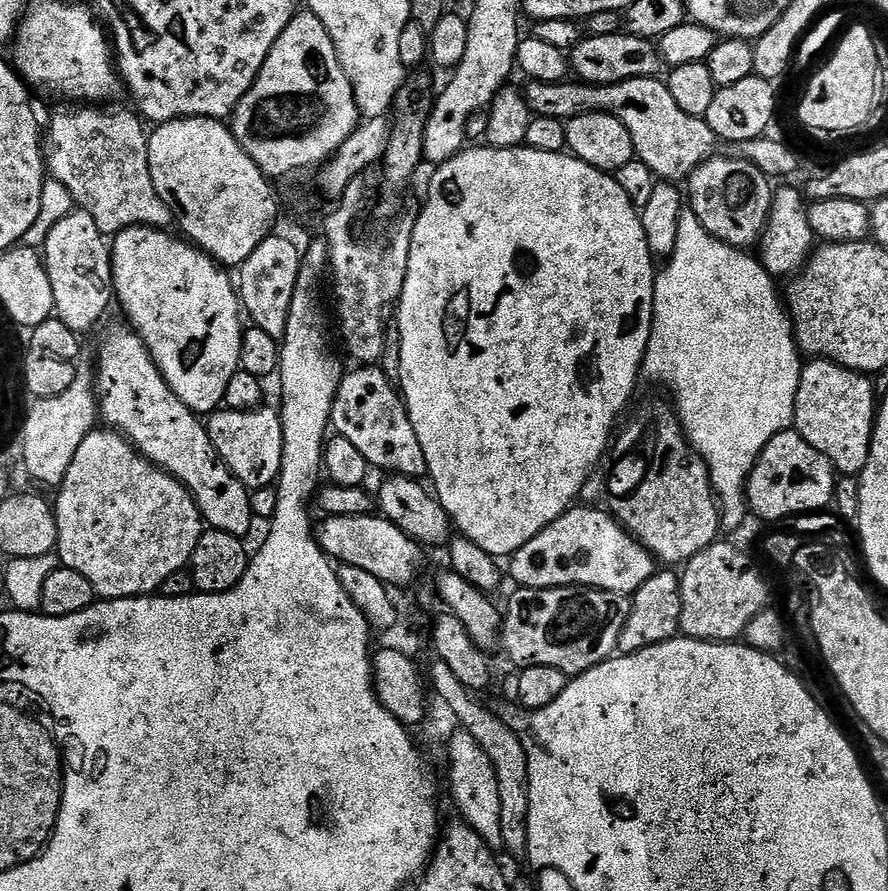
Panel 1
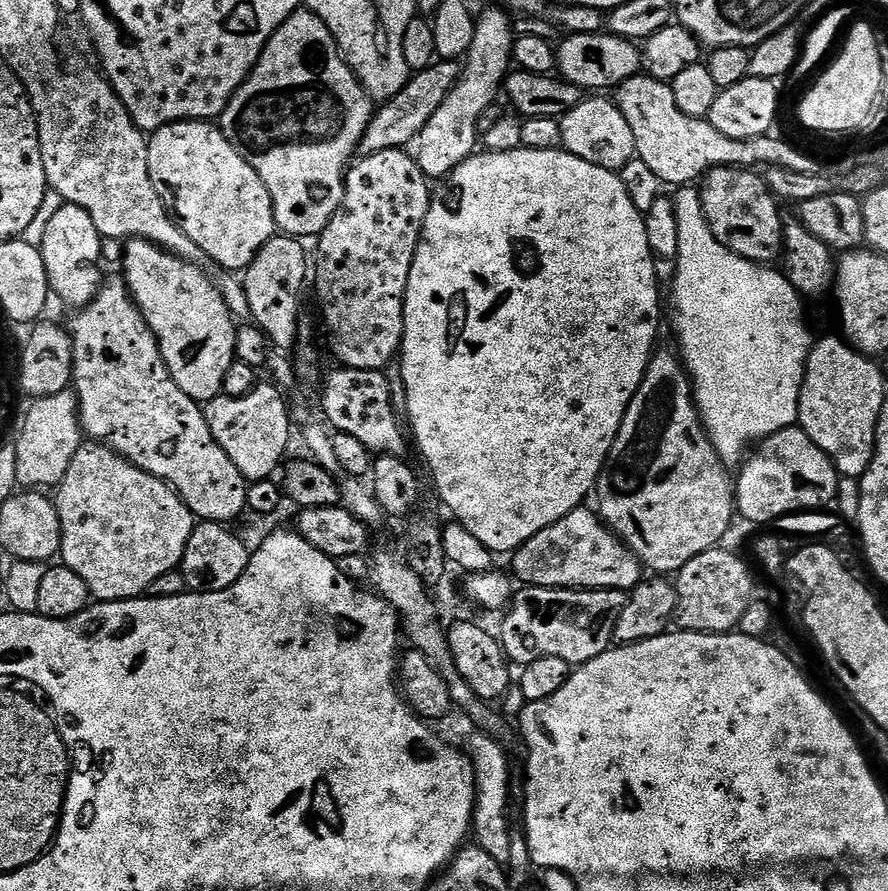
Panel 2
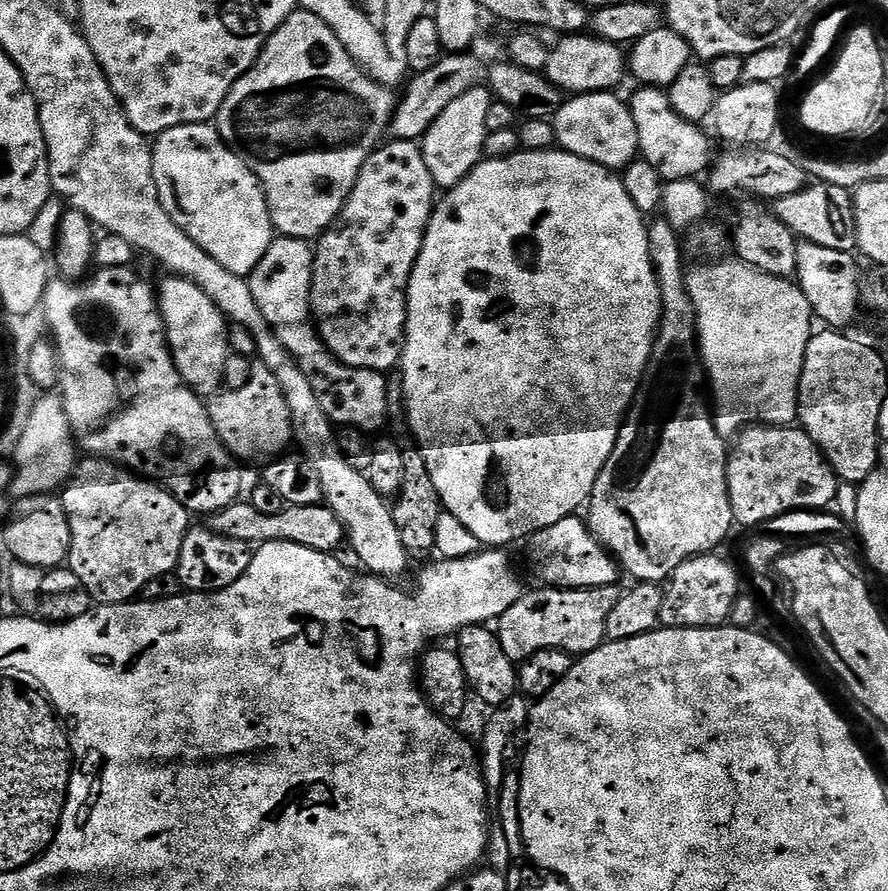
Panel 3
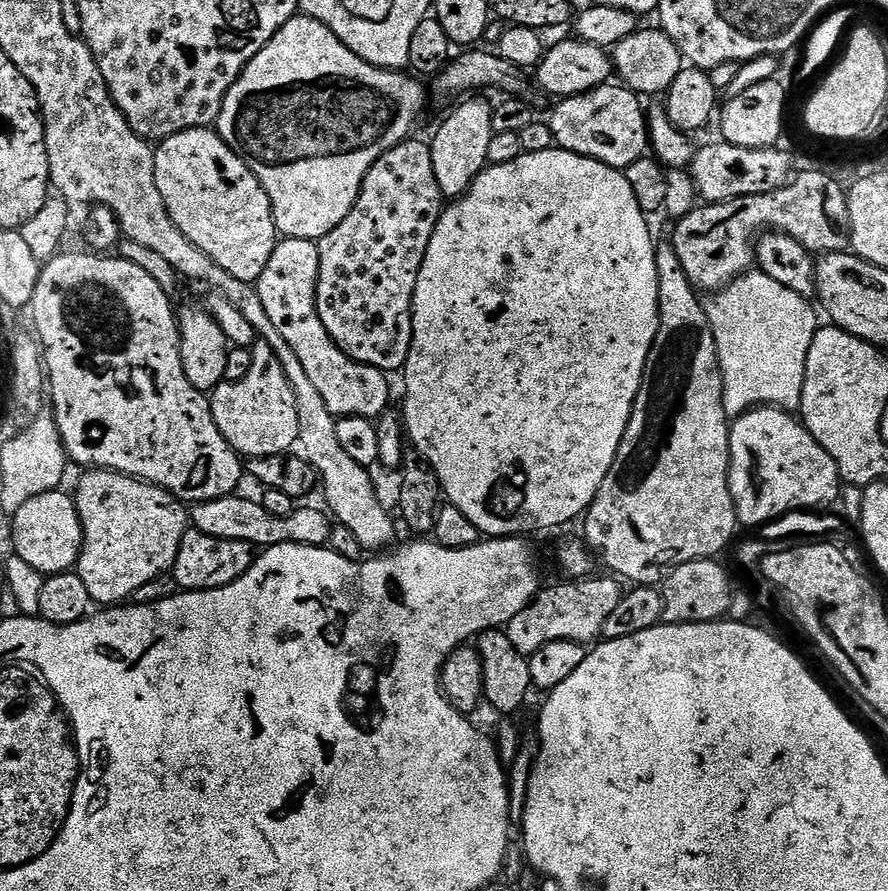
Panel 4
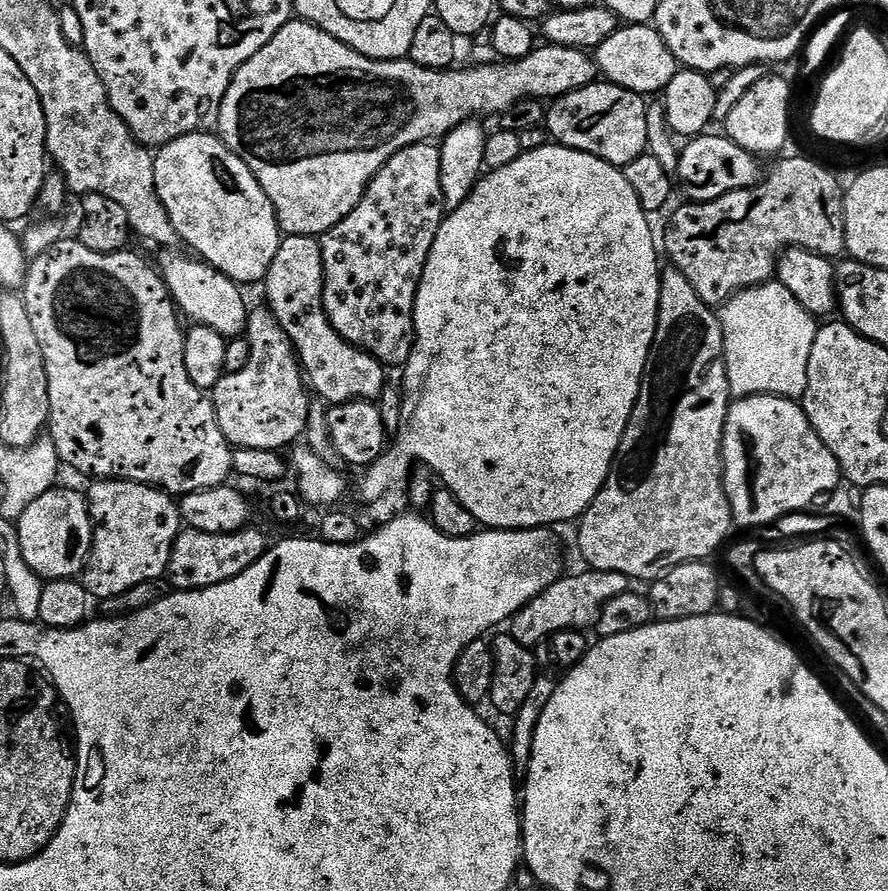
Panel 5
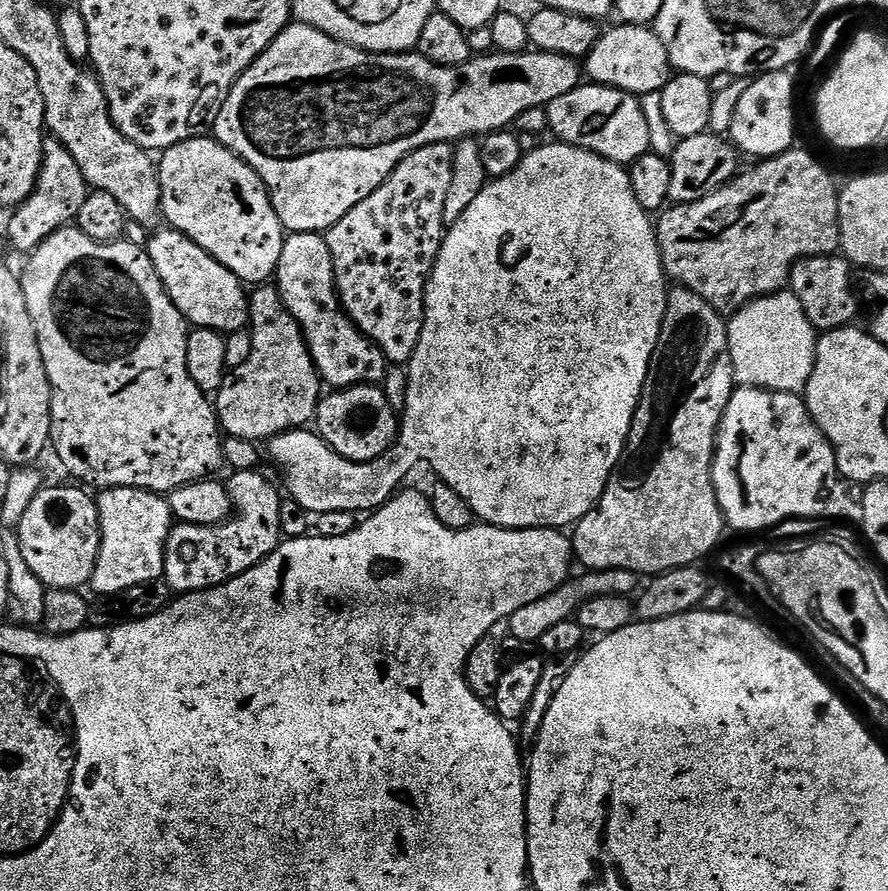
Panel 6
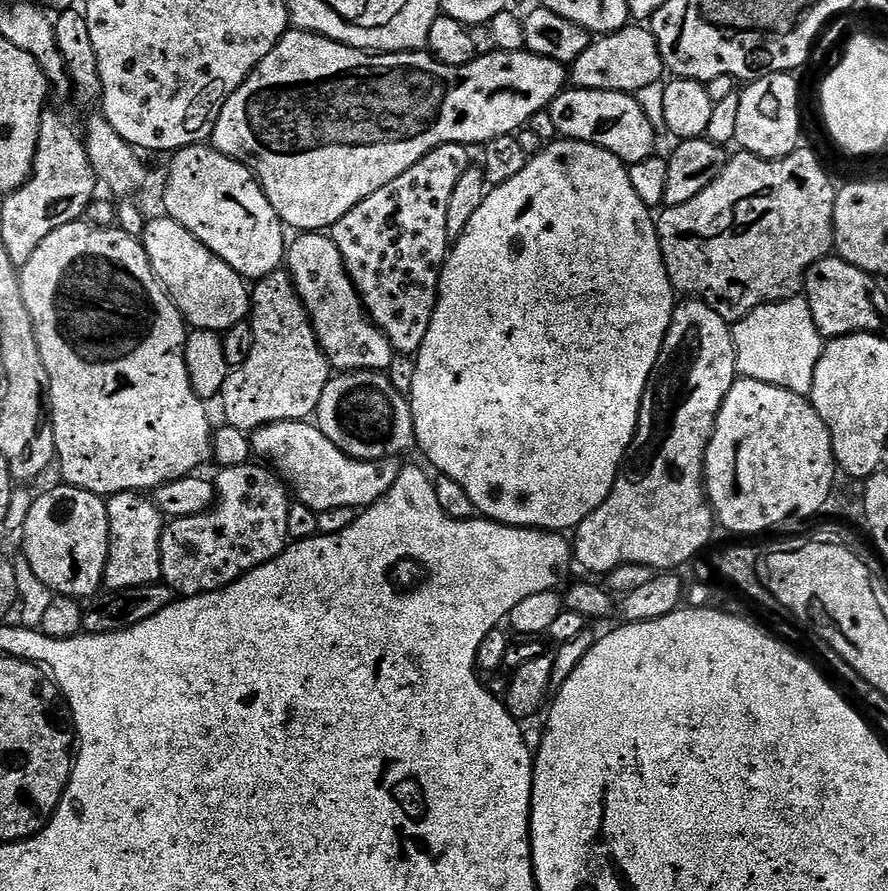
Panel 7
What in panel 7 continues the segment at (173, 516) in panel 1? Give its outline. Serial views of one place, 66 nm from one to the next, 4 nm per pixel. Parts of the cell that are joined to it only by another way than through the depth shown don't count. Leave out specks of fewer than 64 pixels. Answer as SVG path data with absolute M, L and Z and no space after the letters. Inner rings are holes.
M120 492L107 497L108 505L108 561L104 567L104 584L109 589L133 588L154 584L160 575L160 539L166 517L147 495Z

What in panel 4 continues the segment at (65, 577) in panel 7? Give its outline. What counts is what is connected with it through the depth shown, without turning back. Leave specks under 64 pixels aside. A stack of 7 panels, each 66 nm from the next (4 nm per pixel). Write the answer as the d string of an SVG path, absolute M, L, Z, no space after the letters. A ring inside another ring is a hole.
M64 490L38 494L38 498L30 498L22 510L18 510L11 517L15 556L22 558L34 570L44 573L45 577L56 576L60 572L73 571L80 557L80 551L84 545L84 531L80 525L80 519L76 513L76 502L71 495L68 496Z

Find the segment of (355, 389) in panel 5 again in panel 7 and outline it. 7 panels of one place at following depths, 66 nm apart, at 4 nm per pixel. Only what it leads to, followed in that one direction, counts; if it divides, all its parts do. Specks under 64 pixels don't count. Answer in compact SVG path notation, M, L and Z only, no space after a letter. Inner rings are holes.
M305 232L295 238L297 240L293 244L291 241L286 248L286 271L292 277L296 293L304 303L304 309L308 311L308 317L314 326L314 334L318 338L321 350L326 354L329 365L340 374L349 372L387 373L394 355L390 342L384 331L373 320L369 320L368 312L364 309L354 282L348 277L348 271L342 262L342 254L338 246L334 246L331 235L324 232Z

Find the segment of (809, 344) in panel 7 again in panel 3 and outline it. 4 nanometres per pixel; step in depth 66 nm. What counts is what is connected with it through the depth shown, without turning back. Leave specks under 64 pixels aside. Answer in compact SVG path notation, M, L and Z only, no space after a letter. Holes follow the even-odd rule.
M739 258L732 260L721 259L719 262L704 262L701 268L696 268L687 273L688 293L694 304L696 311L696 334L700 345L700 358L706 373L707 383L710 385L710 392L716 395L716 404L714 400L714 419L718 434L725 438L735 438L744 431L746 426L755 426L761 422L769 426L792 426L797 423L798 417L798 386L802 378L802 366L806 358L806 346L812 340L814 335L814 313L806 294L802 294L799 284L792 280L783 280L777 276L766 274L762 270L752 268Z

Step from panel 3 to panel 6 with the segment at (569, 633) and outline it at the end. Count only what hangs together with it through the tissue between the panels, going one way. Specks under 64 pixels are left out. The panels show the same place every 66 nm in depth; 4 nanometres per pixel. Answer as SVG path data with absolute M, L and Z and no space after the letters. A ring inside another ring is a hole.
M607 568L601 572L588 570L583 574L585 576L580 576L577 580L575 578L569 579L560 588L556 588L550 594L546 594L526 606L522 606L513 616L508 617L506 627L512 631L513 638L516 640L538 642L542 638L542 634L546 634L546 630L551 630L554 626L558 626L558 622L566 622L573 619L580 605L585 600L589 600L595 596L631 597L637 591L636 580L638 580L638 576L637 573L630 570Z

